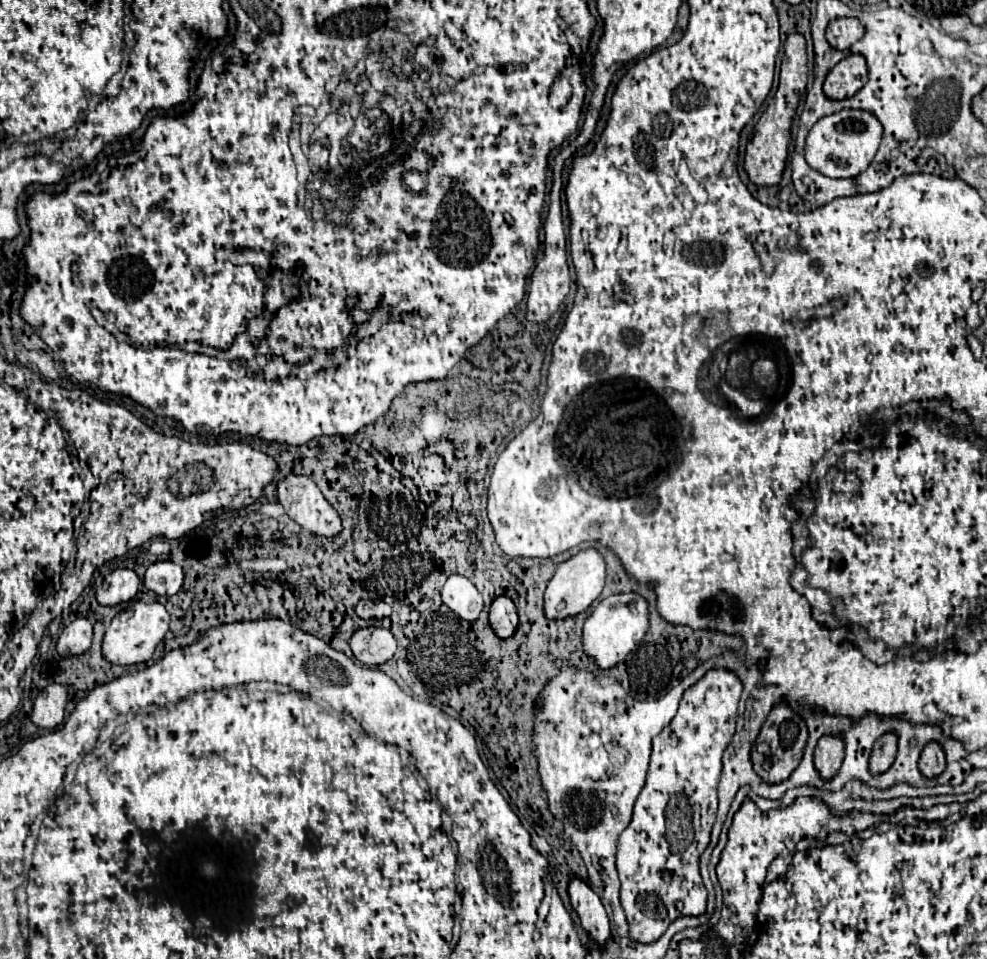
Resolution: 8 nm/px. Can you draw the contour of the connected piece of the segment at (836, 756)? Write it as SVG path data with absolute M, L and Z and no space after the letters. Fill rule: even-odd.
M822 736L814 750L814 766L824 780L834 778L838 774L844 760L844 742L840 738Z

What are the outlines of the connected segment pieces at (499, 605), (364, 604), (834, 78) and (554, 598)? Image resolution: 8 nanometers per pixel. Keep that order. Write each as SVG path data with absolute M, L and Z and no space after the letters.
M500 596L490 606L490 626L498 638L510 638L518 628L518 614L514 602L506 596Z
M360 600L358 606L356 606L356 614L362 620L382 620L382 618L392 614L392 608L386 602L382 602L382 600L378 600L378 602L374 602L374 600Z
M850 54L828 72L824 82L824 94L830 100L844 100L854 96L866 84L866 80L868 80L866 60L862 56Z
M594 548L582 550L576 556L572 556L570 560L562 562L544 592L544 616L548 620L566 620L566 618L578 616L600 596L602 586L604 586L604 578L606 578L604 558Z

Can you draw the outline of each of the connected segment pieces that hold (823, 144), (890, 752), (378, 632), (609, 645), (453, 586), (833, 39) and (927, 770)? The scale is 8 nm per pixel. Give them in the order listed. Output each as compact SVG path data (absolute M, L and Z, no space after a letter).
M842 110L820 118L806 138L806 162L830 178L852 178L872 162L872 150L878 148L882 138L882 124L866 110Z
M884 734L876 740L876 748L870 754L870 772L872 774L882 774L886 772L896 758L896 742L898 738L894 734Z
M360 628L350 638L350 648L364 666L380 666L394 656L396 640L386 628Z
M616 594L604 598L586 618L582 630L584 654L590 656L600 670L610 670L620 664L644 638L648 630L648 604L638 594Z
M450 576L442 588L442 602L462 620L474 622L482 612L482 596L464 576Z
M838 18L828 24L826 40L836 50L846 52L854 42L858 42L864 36L864 26L856 18Z
M928 742L928 744L926 744L926 748L924 748L922 754L920 754L918 768L920 768L920 774L922 774L924 778L936 778L938 774L944 772L944 768L946 768L946 758L944 758L942 748L940 748L936 742Z

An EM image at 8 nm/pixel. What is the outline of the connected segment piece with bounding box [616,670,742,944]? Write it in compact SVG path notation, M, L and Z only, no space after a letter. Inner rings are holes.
M710 670L680 700L674 720L652 740L652 758L646 784L634 804L632 822L618 838L616 868L622 882L620 902L630 926L630 938L636 942L656 942L666 928L682 916L702 916L706 912L706 888L698 870L700 856L710 844L710 830L718 810L718 780L722 772L722 752L734 736L736 710L742 684L734 672Z

